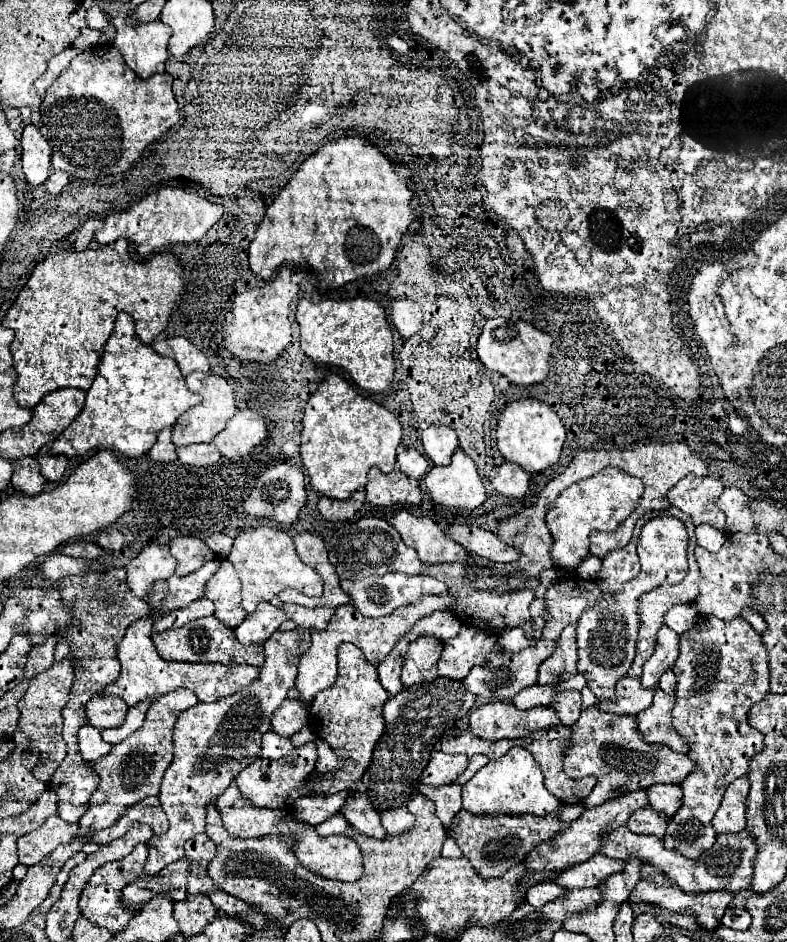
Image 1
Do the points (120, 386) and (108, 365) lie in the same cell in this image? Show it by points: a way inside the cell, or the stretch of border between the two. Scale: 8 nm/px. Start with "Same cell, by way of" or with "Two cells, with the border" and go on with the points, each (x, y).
Same cell, by way of (113, 376)

